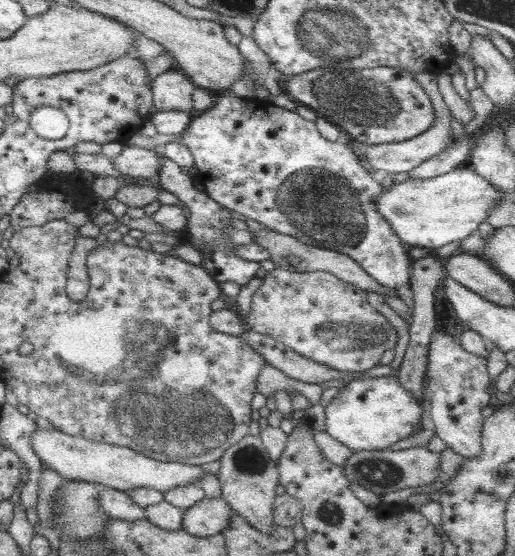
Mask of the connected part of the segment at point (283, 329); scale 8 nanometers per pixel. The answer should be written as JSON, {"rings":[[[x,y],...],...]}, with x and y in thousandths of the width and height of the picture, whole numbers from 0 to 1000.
{"rings":[[[532,482],[528,489],[517,489],[505,518],[489,531],[480,583],[485,592],[550,615],[571,633],[617,655],[656,667],[711,669],[730,660],[742,637],[765,626],[773,612],[769,592],[753,574],[713,543],[713,527],[641,489],[563,489],[551,482]]]}

